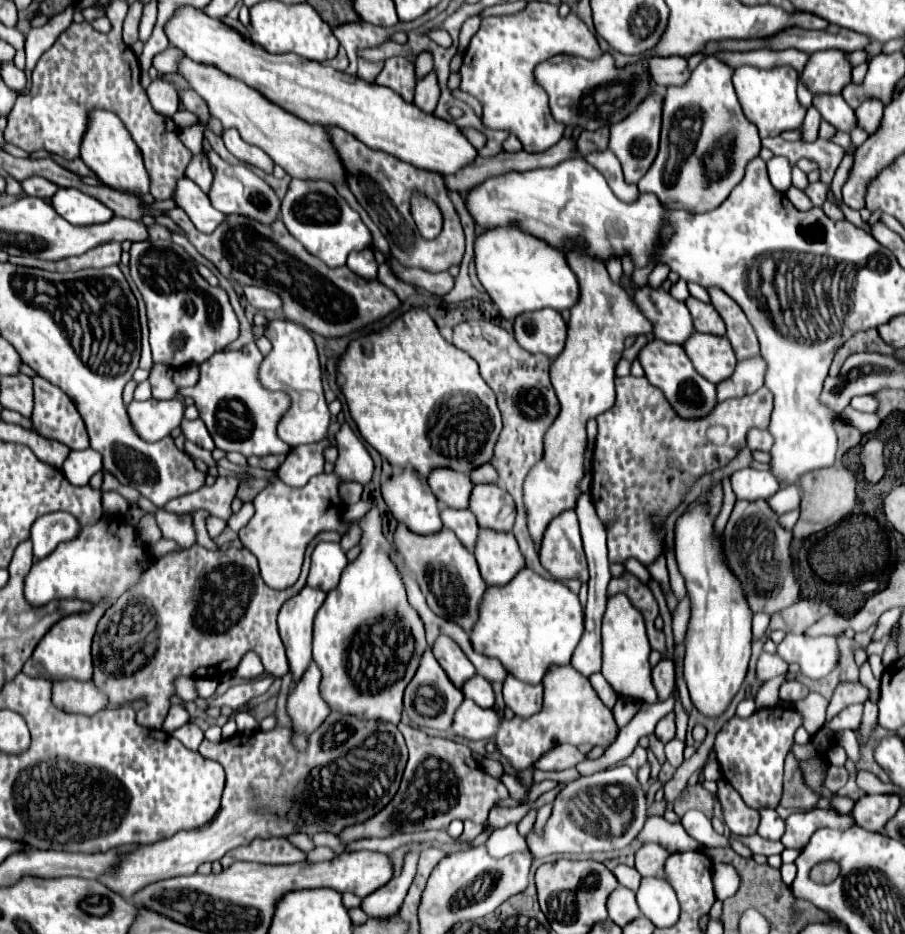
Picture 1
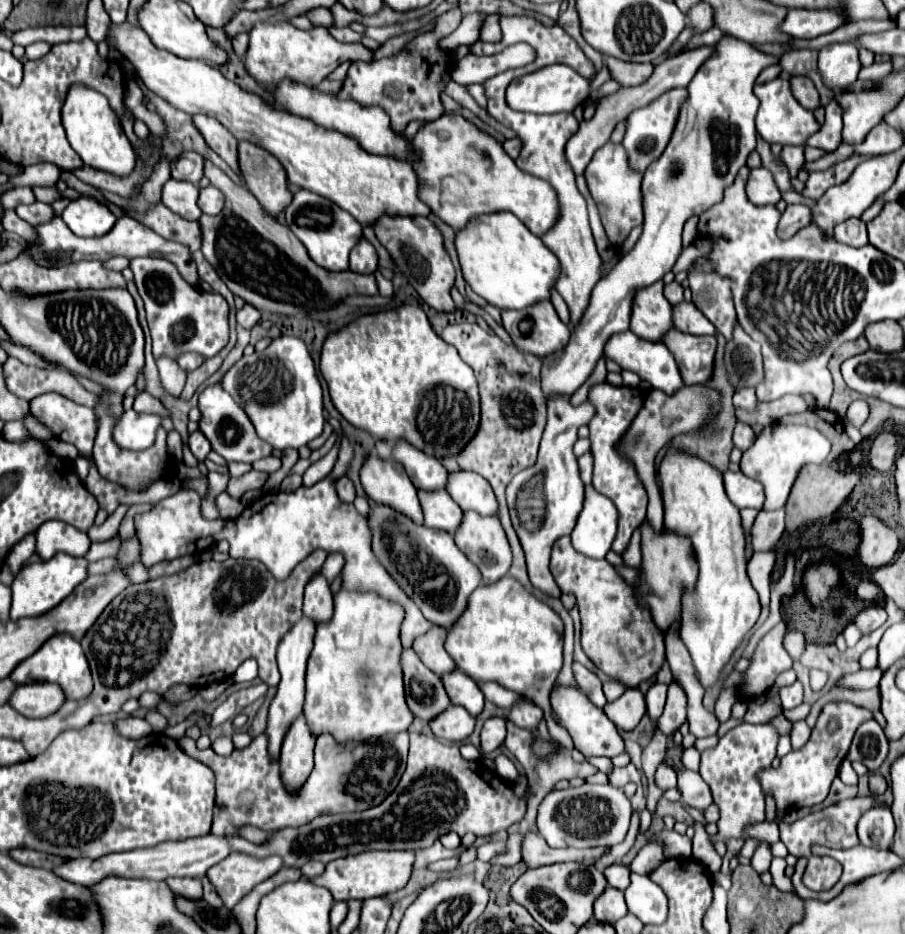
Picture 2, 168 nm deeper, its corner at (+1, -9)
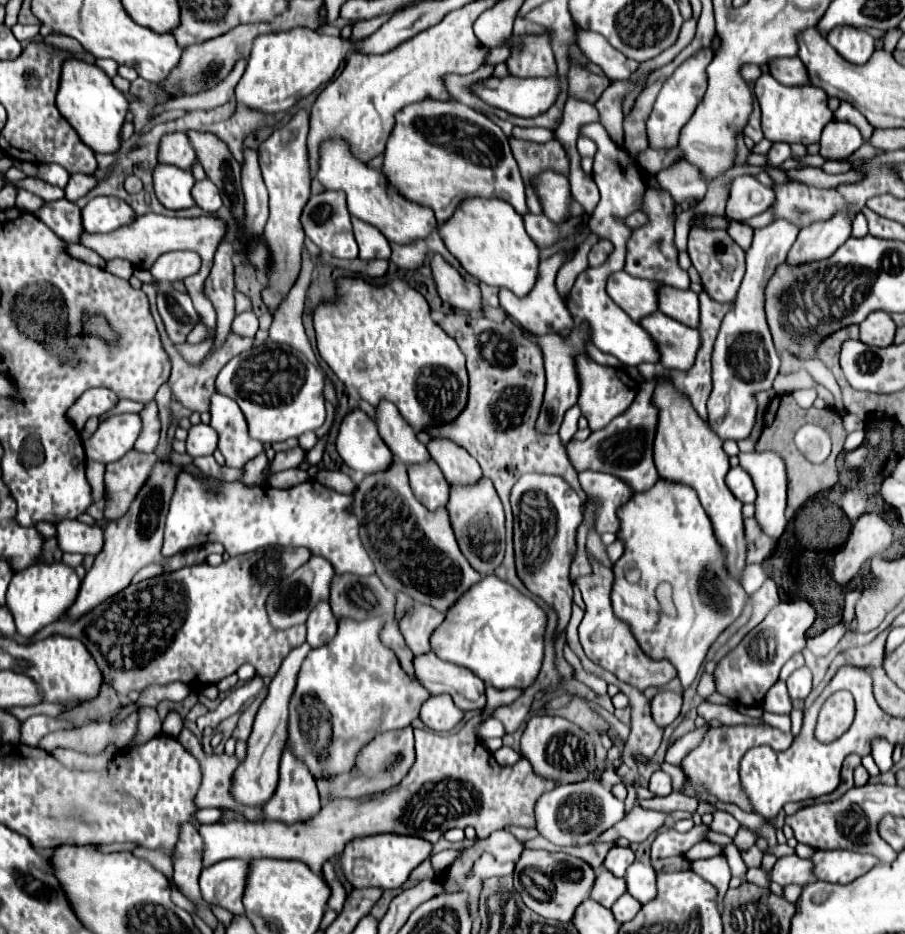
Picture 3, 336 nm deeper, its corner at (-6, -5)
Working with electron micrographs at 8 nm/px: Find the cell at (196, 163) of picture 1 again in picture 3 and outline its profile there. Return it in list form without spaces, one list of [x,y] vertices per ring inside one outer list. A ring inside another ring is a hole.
[[[167,133],[159,141],[159,163],[175,165],[179,169],[191,169],[191,163],[195,163],[195,151],[187,139],[185,133]]]

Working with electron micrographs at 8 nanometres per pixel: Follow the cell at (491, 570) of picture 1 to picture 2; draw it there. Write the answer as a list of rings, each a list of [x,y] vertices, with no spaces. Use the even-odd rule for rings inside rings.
[[[466,511],[464,525],[460,525],[460,531],[456,531],[454,541],[462,549],[462,553],[480,569],[484,585],[492,585],[508,575],[510,565],[512,565],[512,549],[498,519],[480,517],[474,511]]]

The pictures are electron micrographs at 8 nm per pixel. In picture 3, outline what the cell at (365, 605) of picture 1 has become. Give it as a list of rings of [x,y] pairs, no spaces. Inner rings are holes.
[[[341,619],[339,631],[329,645],[309,651],[297,677],[295,691],[289,701],[289,723],[285,747],[291,747],[293,755],[307,765],[311,775],[339,775],[355,767],[359,751],[379,733],[389,729],[401,729],[411,725],[419,717],[419,707],[429,691],[409,677],[399,665],[395,653],[379,639],[383,627],[381,619],[351,621]],[[325,717],[331,723],[331,743],[325,755],[315,755],[309,739],[303,735],[303,725],[311,725],[311,719]]]

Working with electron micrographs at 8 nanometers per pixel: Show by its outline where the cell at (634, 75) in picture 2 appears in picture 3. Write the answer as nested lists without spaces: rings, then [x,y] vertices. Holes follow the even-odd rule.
[[[575,27],[575,43],[581,49],[581,53],[593,61],[595,65],[599,65],[603,69],[603,73],[617,81],[617,79],[629,79],[631,73],[635,73],[635,69],[639,67],[637,61],[627,59],[621,51],[617,51],[615,47],[611,47],[607,43],[607,39],[599,33],[593,31],[585,31]]]

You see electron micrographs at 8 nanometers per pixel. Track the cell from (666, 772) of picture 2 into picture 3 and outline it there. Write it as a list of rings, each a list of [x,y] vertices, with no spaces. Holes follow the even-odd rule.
[[[655,771],[649,779],[649,791],[657,797],[671,793],[671,777],[665,771]]]

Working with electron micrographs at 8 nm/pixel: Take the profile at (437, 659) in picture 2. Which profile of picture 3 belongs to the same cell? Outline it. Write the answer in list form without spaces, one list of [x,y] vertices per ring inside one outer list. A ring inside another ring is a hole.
[[[415,605],[411,611],[407,611],[399,621],[399,629],[407,647],[415,655],[431,651],[429,635],[443,619],[445,615],[431,605]]]

